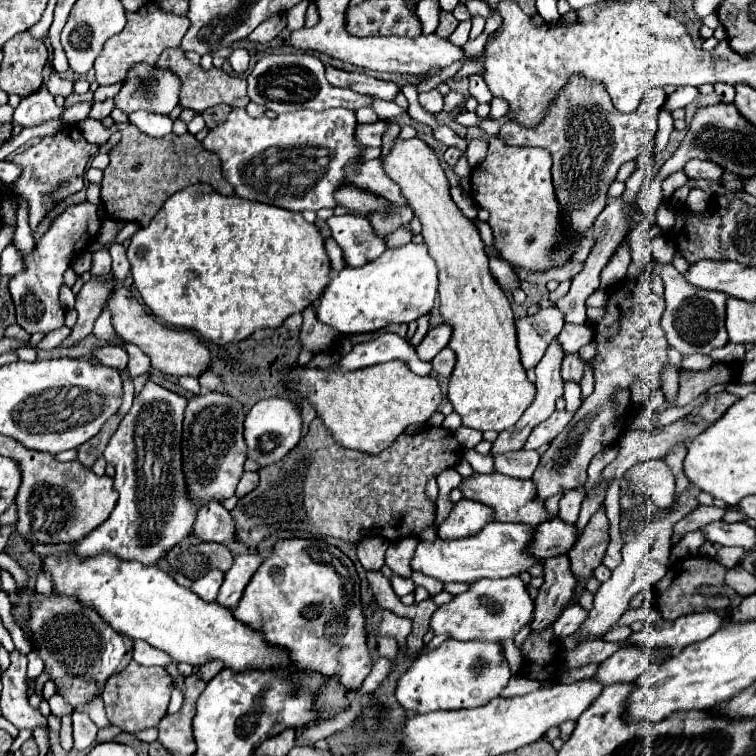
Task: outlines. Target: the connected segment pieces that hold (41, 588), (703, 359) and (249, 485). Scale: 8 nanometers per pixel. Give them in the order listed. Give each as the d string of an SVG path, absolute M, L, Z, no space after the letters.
M41 570L41 572L37 574L37 580L35 580L35 590L41 592L41 594L49 594L51 588L53 588L53 582L51 582L49 576Z
M687 356L681 362L683 370L691 370L691 372L705 372L713 366L713 360L709 356Z
M245 472L241 476L241 482L237 484L237 498L243 498L245 494L253 492L259 486L259 474L257 472Z

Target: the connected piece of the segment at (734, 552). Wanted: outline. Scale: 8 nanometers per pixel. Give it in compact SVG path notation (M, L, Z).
M723 547L718 550L718 561L727 568L736 566L737 561L743 558L745 551L740 547Z

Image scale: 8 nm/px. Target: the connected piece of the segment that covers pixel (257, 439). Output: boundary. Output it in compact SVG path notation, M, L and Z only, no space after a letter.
M269 398L257 402L245 416L245 444L247 458L255 460L259 468L279 462L289 450L293 450L301 436L301 414L295 404L283 398Z

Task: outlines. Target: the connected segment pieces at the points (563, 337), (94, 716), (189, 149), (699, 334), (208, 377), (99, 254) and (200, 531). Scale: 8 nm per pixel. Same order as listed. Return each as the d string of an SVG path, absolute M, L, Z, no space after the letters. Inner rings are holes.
M565 324L563 332L559 334L559 342L563 344L563 352L577 352L583 344L593 340L593 326L591 324Z
M101 696L93 698L93 700L87 702L85 706L83 706L83 704L81 704L81 706L75 706L75 710L77 710L77 712L85 712L99 728L109 726L109 720L107 720L107 716L105 716L105 706L103 706L103 698L101 698Z
M135 126L119 130L123 138L111 148L111 162L103 170L101 182L101 200L109 218L147 226L171 194L195 182L207 182L225 196L235 194L233 186L221 172L221 158L215 152L203 150L203 144L193 134L187 132L183 136L167 134L163 138L151 138Z
M653 256L647 264L647 268L663 278L665 284L665 314L661 318L661 326L667 334L667 342L679 350L681 354L709 354L713 348L725 346L727 330L725 330L725 302L727 296L719 292L707 292L701 288L691 288L679 272L671 264L661 264Z
M204 371L198 378L202 387L207 388L209 391L215 391L222 384L221 378L215 376L211 371Z
M101 248L97 252L93 252L93 262L91 262L91 274L93 276L101 276L111 272L111 256L107 252L107 248Z
M217 500L205 504L197 514L193 534L203 542L235 540L235 526L229 510L225 510Z

